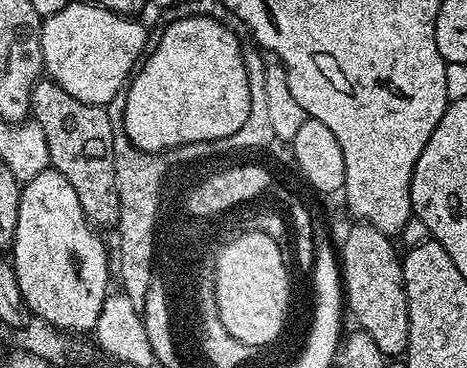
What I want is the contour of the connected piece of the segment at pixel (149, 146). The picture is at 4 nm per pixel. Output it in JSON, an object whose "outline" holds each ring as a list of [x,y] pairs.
{"outline":[[[182,17],[163,31],[158,46],[153,49],[154,46],[133,74],[125,92],[127,105],[121,128],[136,148],[158,153],[197,141],[220,140],[243,126],[249,113],[249,79],[246,78],[241,43],[227,22],[214,17]]]}

